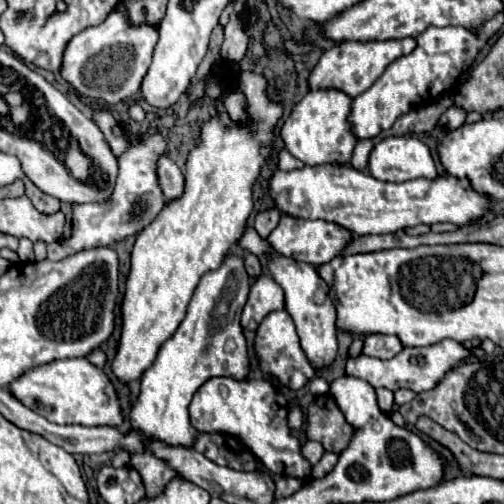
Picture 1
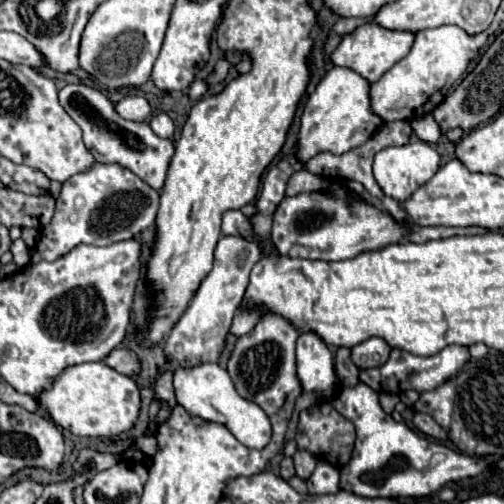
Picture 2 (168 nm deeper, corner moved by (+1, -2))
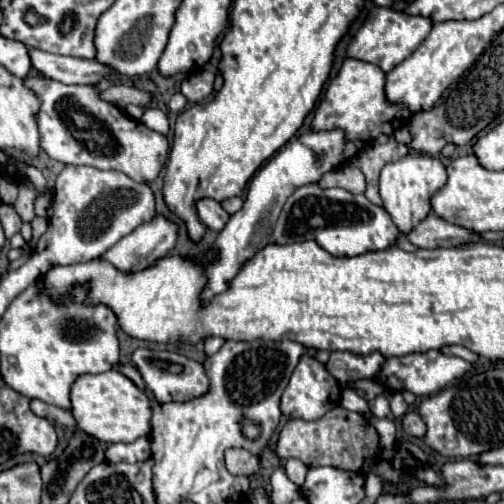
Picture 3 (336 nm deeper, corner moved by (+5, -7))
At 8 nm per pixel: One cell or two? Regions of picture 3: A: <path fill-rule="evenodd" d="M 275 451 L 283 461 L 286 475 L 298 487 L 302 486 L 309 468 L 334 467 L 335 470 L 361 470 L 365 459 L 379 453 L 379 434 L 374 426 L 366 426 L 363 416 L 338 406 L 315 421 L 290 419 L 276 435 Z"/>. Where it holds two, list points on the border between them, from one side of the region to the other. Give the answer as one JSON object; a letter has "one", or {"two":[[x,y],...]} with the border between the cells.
{"A":{"two":[[283,461],[290,457],[299,458],[309,467]]}}

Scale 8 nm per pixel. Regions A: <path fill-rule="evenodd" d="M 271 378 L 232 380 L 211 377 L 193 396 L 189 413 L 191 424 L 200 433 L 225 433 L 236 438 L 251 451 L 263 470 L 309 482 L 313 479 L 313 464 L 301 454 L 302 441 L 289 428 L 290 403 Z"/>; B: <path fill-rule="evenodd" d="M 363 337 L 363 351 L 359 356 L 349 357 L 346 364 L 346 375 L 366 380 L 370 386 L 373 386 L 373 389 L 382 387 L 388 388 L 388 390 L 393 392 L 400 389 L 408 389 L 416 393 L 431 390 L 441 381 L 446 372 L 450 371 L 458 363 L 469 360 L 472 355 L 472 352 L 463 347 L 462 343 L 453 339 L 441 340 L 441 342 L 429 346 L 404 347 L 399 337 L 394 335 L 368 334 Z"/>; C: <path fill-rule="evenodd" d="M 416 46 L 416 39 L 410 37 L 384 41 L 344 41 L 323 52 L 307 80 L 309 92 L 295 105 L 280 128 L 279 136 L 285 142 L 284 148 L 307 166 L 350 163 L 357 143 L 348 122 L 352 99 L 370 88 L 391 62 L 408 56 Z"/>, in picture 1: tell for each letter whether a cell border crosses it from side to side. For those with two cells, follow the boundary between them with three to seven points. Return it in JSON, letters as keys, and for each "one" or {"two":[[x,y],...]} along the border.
{"A":"one","B":{"two":[[404,349],[388,358],[362,353]]},"C":{"two":[[309,91],[338,89],[351,99]]}}

